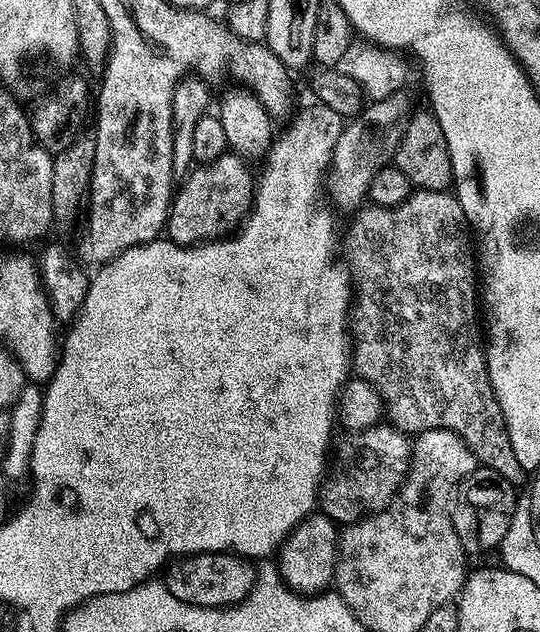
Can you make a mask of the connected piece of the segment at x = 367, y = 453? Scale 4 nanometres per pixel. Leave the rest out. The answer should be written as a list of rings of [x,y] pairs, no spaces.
[[[377,424],[366,430],[355,430],[342,434],[343,438],[333,443],[332,453],[328,458],[328,469],[318,484],[317,505],[321,513],[327,514],[335,524],[349,524],[367,518],[369,514],[379,514],[390,505],[397,494],[402,481],[406,478],[410,466],[411,439],[402,431],[389,424]]]

